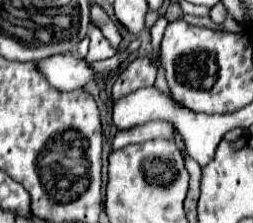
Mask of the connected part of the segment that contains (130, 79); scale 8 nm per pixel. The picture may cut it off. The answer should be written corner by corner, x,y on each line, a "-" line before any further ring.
136,57
134,61
128,63
128,67
116,79
116,83
112,87
112,97
120,99
122,95
126,95
138,87
154,85
154,77
156,77
156,67
150,63
150,57

